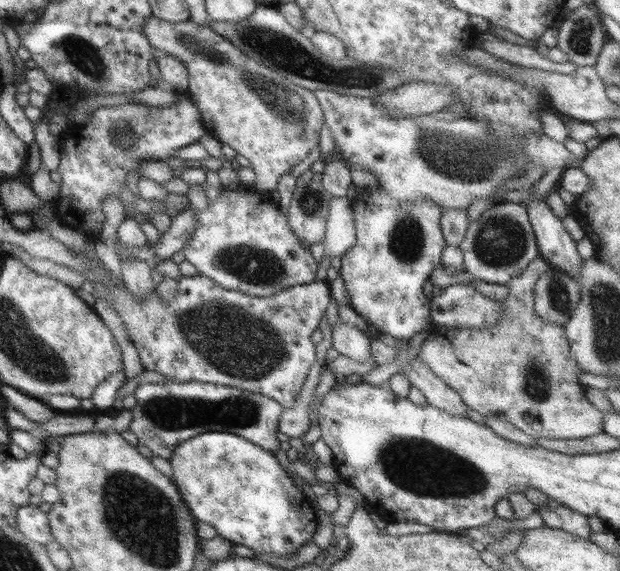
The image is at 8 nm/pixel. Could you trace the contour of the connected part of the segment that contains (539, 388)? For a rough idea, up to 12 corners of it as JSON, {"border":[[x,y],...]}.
{"border":[[539,256],[488,329],[418,354],[485,418],[533,438],[604,432],[564,326],[536,313]]}

